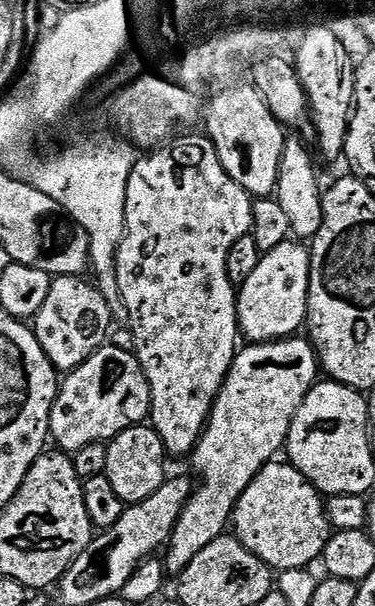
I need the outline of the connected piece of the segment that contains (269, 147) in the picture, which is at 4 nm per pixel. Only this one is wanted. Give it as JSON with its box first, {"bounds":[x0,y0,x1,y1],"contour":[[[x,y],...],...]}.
{"bounds":[205,83,285,198],"contour":[[[251,83],[223,89],[208,105],[206,102],[205,117],[206,113],[206,136],[211,138],[217,159],[221,167],[225,167],[229,179],[233,179],[233,183],[251,194],[252,198],[272,196],[283,154],[285,129],[271,114],[259,90]]]}

